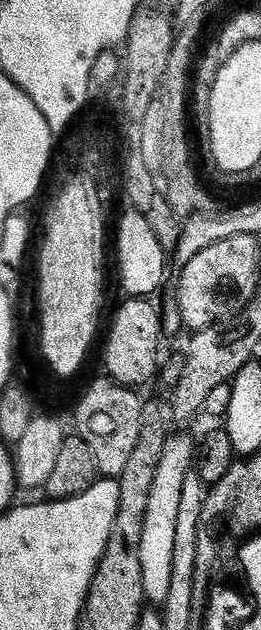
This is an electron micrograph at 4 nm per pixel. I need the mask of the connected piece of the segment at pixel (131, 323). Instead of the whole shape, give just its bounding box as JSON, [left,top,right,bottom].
[106,296,164,388]

